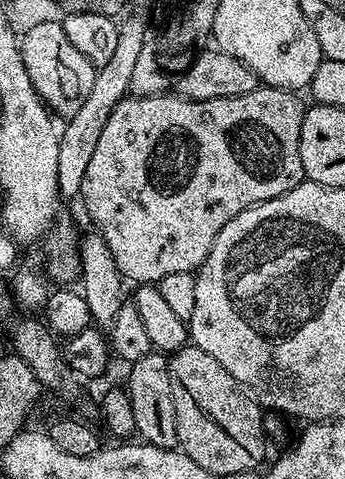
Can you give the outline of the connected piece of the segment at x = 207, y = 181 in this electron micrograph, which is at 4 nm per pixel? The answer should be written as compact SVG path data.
M259 86L248 94L189 100L177 94L127 95L112 110L88 171L80 201L93 227L108 244L116 270L135 285L154 284L164 274L201 268L214 240L245 208L292 190L304 179L300 162L300 126L304 104L293 91Z

